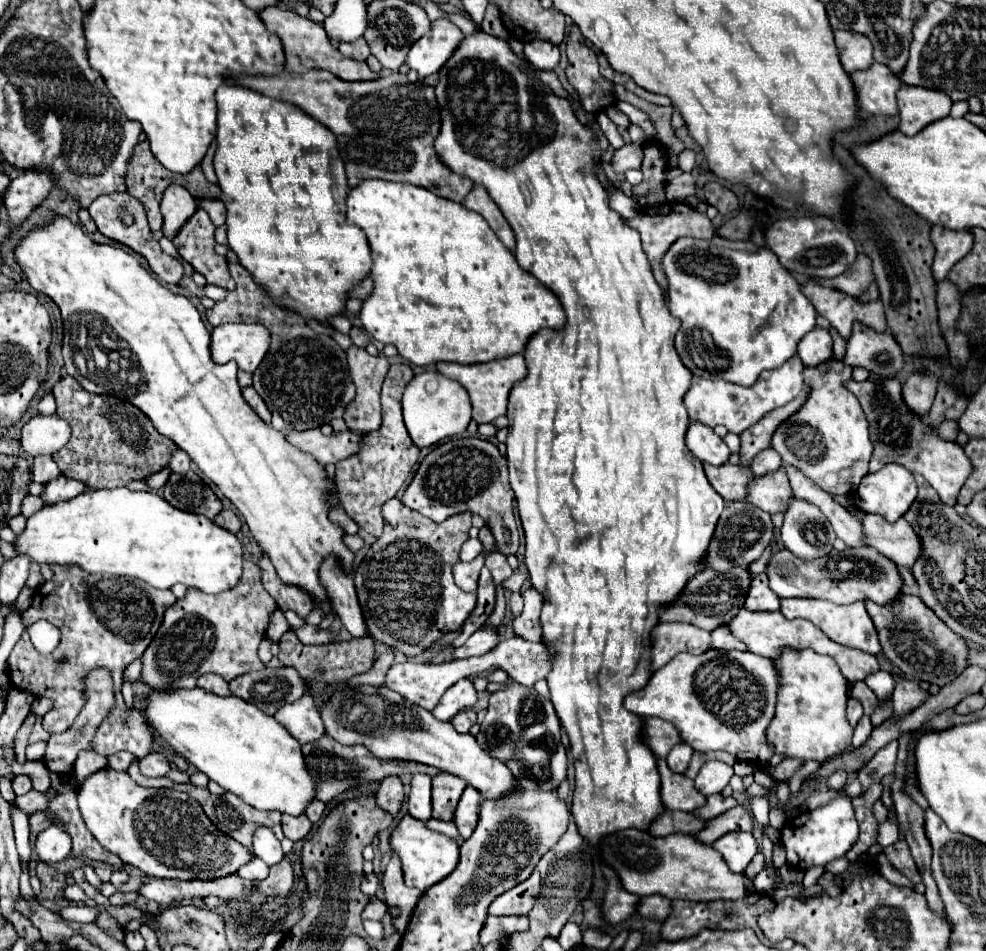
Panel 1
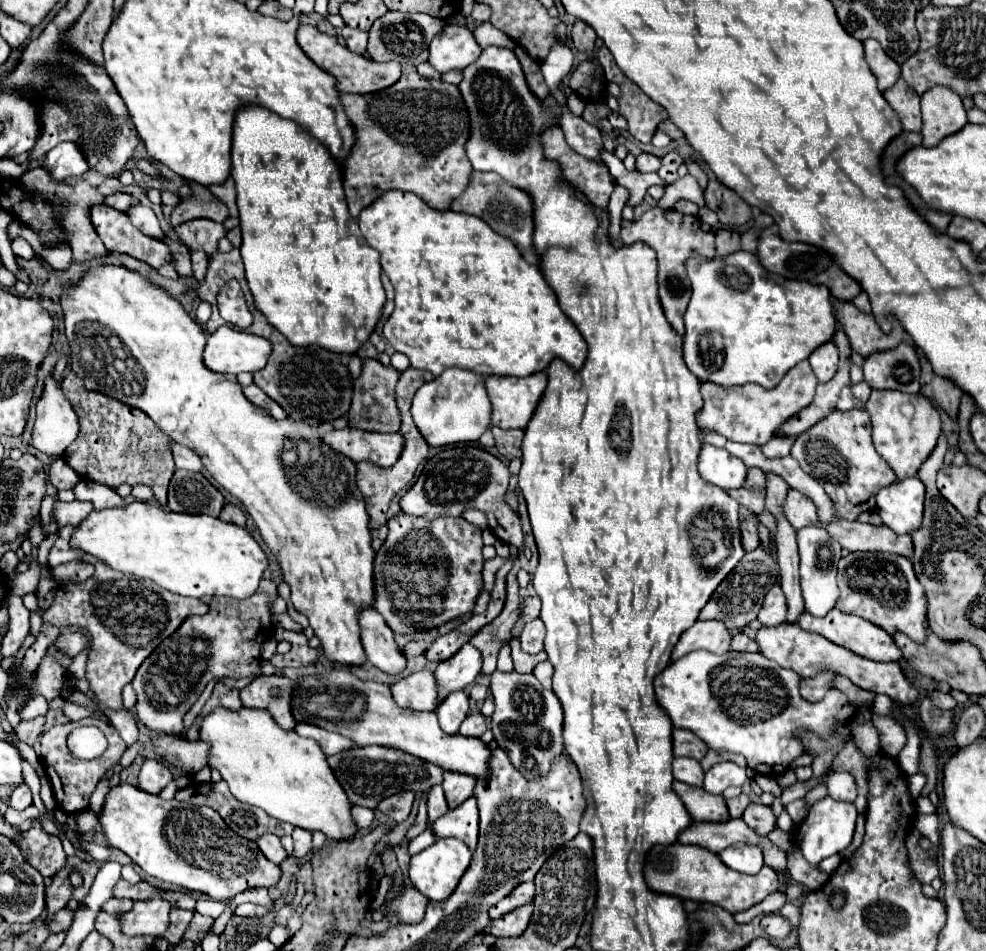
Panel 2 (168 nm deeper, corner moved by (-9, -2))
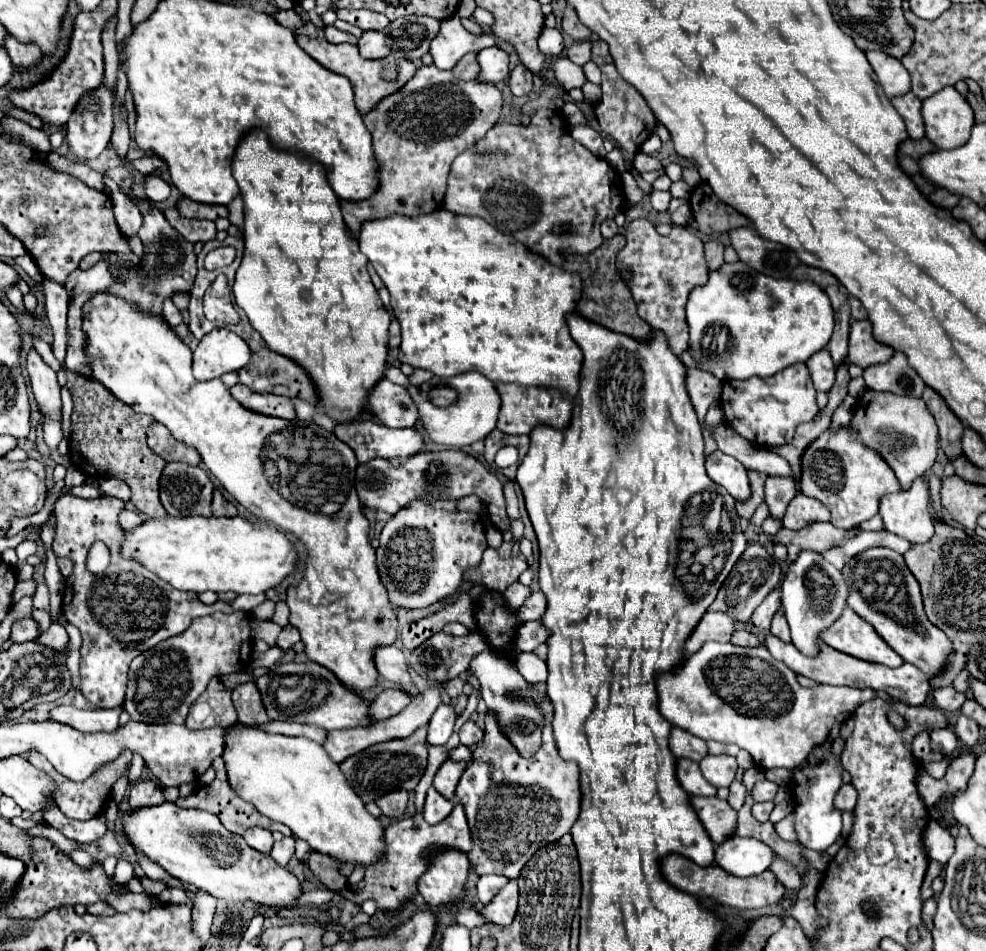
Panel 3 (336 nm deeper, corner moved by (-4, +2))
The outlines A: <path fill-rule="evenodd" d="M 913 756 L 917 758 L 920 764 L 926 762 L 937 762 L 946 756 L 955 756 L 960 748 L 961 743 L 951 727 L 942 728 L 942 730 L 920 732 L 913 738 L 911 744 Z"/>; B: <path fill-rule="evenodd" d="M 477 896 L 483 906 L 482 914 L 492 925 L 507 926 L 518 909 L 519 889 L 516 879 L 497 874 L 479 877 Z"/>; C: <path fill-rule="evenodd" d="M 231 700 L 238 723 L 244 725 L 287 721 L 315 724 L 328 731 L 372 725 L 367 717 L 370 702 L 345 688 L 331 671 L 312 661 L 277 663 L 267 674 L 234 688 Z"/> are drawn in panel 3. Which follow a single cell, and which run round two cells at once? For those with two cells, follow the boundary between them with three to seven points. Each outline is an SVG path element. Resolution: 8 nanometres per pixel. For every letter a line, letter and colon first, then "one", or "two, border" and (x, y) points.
A: two, border (930, 731), (930, 747), (945, 756)
B: two, border (508, 879), (497, 893), (484, 905)
C: two, border (254, 681), (261, 701), (269, 720)

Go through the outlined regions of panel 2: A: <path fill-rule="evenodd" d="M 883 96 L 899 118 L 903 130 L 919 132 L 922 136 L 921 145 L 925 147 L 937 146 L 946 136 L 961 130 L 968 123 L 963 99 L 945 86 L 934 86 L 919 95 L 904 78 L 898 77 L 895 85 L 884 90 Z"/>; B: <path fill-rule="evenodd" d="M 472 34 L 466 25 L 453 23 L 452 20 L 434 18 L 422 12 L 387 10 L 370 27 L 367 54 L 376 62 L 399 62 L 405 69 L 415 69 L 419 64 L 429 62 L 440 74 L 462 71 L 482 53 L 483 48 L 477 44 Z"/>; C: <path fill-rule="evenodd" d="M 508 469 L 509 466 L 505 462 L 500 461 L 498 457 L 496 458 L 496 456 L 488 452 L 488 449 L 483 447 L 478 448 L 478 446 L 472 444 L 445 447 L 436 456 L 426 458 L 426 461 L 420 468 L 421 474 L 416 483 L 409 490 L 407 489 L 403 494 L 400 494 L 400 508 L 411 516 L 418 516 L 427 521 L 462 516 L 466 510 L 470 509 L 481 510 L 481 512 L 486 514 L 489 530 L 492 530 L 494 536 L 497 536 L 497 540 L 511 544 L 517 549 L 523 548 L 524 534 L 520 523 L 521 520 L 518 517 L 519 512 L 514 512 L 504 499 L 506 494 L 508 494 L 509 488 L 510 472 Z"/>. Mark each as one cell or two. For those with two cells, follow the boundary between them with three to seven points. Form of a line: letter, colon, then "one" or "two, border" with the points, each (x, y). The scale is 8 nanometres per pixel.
A: two, border (921, 95), (919, 98), (919, 131)
B: two, border (446, 20), (429, 43), (427, 61)
C: one

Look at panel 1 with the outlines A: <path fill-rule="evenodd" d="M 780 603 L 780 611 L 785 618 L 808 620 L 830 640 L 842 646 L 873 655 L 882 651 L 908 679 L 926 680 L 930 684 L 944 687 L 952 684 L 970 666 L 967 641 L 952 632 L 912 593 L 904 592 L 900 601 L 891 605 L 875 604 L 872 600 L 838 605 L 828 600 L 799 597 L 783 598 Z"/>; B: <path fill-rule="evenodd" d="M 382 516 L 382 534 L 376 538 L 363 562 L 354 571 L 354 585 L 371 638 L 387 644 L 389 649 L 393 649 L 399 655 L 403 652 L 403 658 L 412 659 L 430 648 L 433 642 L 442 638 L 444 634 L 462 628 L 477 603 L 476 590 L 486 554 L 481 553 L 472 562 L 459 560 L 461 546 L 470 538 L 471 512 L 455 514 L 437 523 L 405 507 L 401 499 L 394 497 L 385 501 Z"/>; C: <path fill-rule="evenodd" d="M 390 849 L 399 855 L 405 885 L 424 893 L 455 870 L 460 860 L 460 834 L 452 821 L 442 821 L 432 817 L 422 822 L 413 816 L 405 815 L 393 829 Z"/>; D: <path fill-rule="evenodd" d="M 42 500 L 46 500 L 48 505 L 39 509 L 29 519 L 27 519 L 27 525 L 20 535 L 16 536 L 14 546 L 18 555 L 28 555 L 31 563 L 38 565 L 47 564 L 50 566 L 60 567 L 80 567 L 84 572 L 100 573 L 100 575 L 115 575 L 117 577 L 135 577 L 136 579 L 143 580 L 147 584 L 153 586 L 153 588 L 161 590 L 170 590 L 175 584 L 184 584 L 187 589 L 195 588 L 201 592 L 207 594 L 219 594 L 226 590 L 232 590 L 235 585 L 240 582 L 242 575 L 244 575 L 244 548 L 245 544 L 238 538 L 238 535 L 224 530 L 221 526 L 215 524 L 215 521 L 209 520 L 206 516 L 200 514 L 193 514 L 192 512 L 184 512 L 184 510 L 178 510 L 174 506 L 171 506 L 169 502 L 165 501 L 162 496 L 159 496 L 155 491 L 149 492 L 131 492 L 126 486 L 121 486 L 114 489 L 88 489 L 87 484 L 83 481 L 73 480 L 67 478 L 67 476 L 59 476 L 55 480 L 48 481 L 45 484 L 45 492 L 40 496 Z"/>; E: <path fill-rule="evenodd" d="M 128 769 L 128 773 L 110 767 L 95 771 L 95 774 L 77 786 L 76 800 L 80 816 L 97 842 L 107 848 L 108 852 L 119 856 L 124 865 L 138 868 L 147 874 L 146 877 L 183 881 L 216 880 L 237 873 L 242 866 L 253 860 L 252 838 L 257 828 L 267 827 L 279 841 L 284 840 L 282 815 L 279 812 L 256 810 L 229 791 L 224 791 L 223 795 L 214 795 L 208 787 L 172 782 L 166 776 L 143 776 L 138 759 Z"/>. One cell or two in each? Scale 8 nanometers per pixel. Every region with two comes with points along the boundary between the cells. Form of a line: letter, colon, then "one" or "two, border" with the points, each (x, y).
A: two, border (864, 603), (874, 627), (882, 650)
B: two, border (460, 561), (451, 569), (453, 580), (458, 587), (475, 593)
C: two, border (425, 822), (433, 831), (455, 837), (459, 840)
D: two, border (87, 490), (74, 498), (48, 504)
E: two, border (128, 772), (128, 775), (140, 785), (169, 787), (190, 795), (221, 831), (250, 850)

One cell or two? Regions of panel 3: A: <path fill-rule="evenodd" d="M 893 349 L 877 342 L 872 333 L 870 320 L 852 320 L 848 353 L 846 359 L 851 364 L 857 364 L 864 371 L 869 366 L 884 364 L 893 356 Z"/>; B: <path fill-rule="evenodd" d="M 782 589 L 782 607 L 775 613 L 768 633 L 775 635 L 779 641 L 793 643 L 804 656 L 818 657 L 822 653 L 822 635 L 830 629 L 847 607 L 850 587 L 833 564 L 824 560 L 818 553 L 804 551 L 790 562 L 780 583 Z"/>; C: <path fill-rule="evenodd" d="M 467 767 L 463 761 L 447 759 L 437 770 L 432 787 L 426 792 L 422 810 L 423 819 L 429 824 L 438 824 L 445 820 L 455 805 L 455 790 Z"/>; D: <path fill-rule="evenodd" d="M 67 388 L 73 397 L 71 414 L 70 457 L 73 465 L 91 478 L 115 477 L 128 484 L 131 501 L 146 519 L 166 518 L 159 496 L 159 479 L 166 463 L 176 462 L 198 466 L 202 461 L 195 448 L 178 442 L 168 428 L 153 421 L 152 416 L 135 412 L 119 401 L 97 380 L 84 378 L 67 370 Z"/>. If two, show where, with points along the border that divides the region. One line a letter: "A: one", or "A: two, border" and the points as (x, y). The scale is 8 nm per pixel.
A: one
B: two, border (782, 607), (783, 618), (790, 635), (790, 642)
C: two, border (432, 787), (443, 795), (454, 800)
D: two, border (154, 421), (145, 430), (146, 444), (165, 463)

